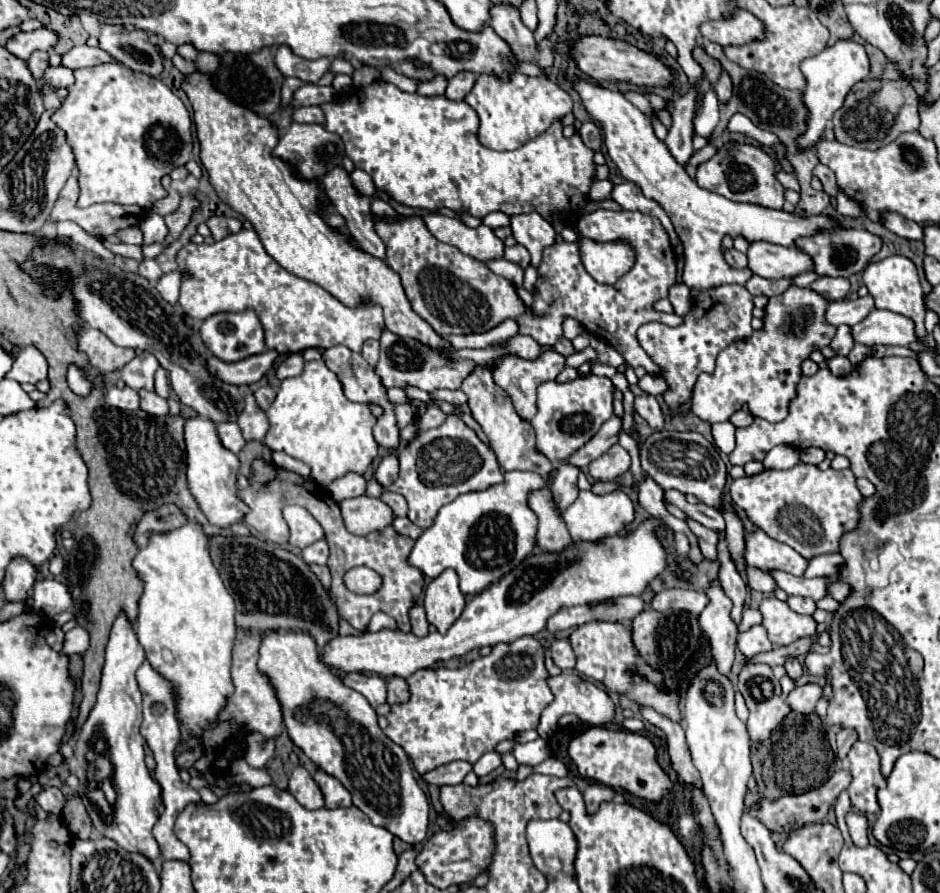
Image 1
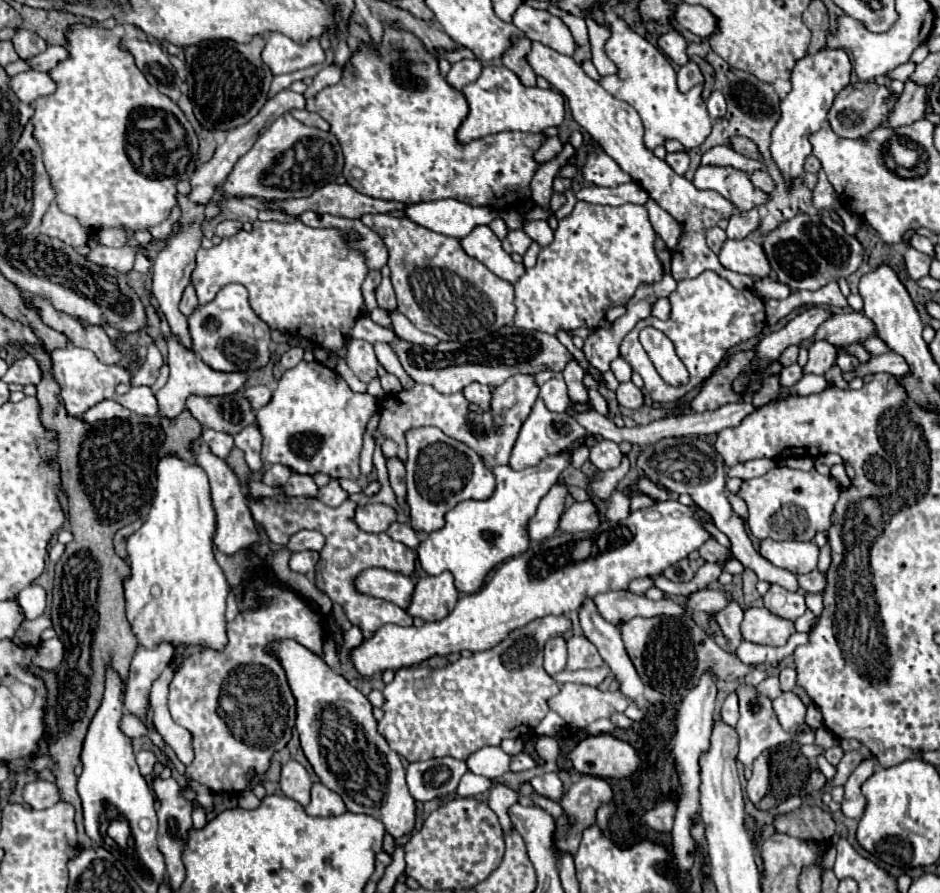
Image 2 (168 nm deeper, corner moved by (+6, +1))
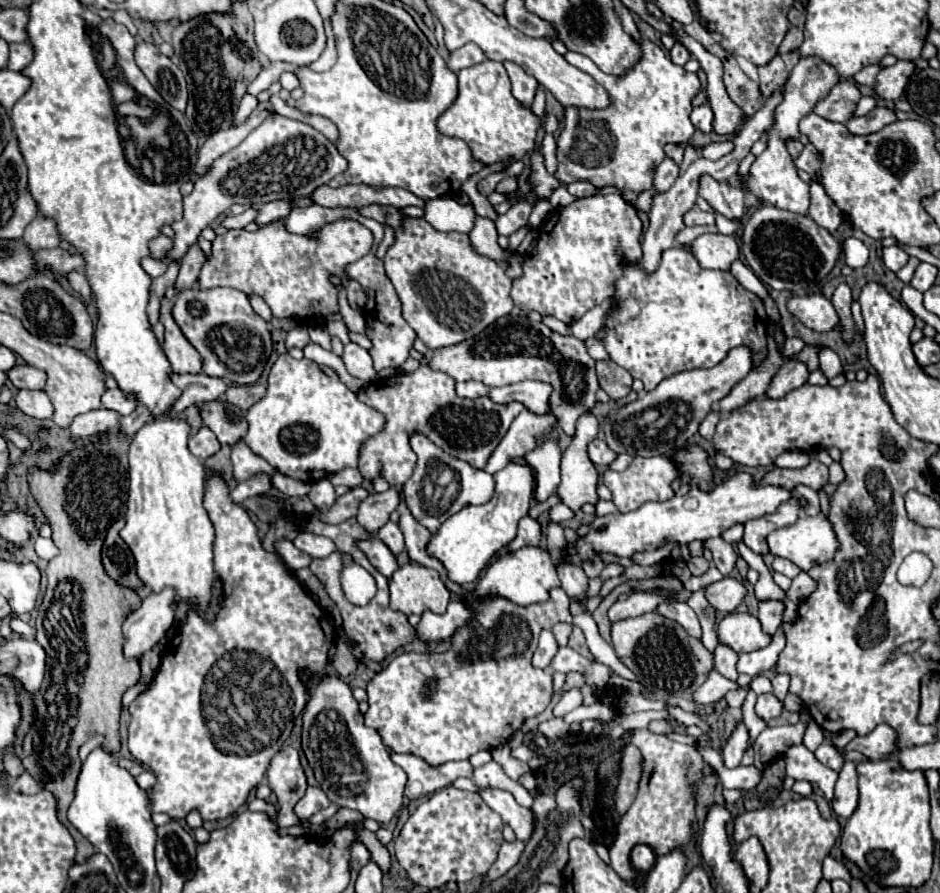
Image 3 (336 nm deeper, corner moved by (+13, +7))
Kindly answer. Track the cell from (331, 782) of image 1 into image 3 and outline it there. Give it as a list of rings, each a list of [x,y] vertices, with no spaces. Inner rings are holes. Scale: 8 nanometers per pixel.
[[[307,787],[307,793],[295,805],[295,813],[303,821],[303,819],[309,819],[311,815],[315,815],[317,811],[321,811],[321,809],[325,809],[329,805],[331,805],[331,801],[327,799],[327,795],[319,787]]]

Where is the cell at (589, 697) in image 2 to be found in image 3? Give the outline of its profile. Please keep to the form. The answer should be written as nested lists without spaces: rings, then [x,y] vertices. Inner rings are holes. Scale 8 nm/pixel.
[[[579,687],[569,689],[569,691],[565,691],[565,693],[561,695],[561,699],[555,703],[553,715],[563,717],[563,715],[571,713],[573,709],[577,709],[581,703],[583,703],[583,693],[581,693],[581,689],[579,689]]]

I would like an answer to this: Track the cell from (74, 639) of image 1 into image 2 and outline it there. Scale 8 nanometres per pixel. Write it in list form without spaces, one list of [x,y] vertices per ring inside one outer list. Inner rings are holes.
[[[58,637],[42,641],[42,645],[38,647],[38,653],[32,659],[32,665],[40,667],[44,671],[54,671],[62,661],[62,651],[64,651],[64,647]]]

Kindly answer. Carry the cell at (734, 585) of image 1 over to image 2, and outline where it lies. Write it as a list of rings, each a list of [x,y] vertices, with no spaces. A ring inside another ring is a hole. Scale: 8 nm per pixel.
[[[736,601],[730,603],[728,607],[724,607],[720,613],[716,613],[716,623],[718,623],[722,635],[728,641],[728,651],[730,653],[736,653],[736,649],[738,649],[738,645],[742,641],[742,635],[738,631],[740,621],[742,621],[742,609],[738,607]]]

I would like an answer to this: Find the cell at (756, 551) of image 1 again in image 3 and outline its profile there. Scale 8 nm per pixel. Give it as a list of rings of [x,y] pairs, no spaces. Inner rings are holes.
[[[801,513],[795,525],[773,531],[767,537],[767,545],[769,545],[771,555],[785,557],[785,559],[793,561],[797,567],[801,567],[803,571],[809,571],[813,565],[823,563],[823,561],[833,557],[833,553],[837,549],[837,539],[835,539],[833,527],[831,527],[831,523],[829,523],[829,519],[825,515],[819,513],[817,517],[807,517],[805,513]]]

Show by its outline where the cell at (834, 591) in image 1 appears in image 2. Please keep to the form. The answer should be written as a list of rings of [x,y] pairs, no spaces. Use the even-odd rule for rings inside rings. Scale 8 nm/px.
[[[812,571],[806,575],[796,575],[796,579],[798,579],[798,585],[810,593],[822,593],[826,587],[826,577],[818,571]]]

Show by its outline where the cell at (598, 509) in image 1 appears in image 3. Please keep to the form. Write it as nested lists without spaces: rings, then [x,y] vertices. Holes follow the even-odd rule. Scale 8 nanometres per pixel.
[[[557,503],[555,507],[551,507],[549,515],[551,515],[551,521],[555,521],[555,523],[569,521],[569,519],[573,519],[573,517],[575,517],[575,513],[573,513],[571,509],[567,509],[567,505],[563,505],[563,503]]]

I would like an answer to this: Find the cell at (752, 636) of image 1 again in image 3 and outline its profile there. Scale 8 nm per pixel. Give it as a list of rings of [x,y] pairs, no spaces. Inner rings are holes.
[[[779,629],[767,647],[757,649],[755,653],[741,653],[737,661],[737,671],[747,673],[751,677],[771,671],[777,665],[777,657],[783,647],[785,647],[785,637],[783,637],[783,631]]]

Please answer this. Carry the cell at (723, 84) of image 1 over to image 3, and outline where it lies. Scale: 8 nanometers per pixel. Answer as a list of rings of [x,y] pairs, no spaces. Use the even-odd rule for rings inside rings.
[[[699,105],[693,109],[691,113],[691,121],[697,129],[701,131],[711,131],[711,121],[713,121],[713,113],[711,113],[711,105]]]

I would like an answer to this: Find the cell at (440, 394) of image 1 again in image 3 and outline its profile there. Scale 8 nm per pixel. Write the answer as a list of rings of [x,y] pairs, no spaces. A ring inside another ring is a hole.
[[[421,365],[415,373],[397,373],[387,379],[377,379],[357,393],[357,397],[365,405],[373,407],[385,417],[383,429],[375,437],[363,441],[359,449],[359,471],[365,479],[373,479],[377,473],[383,471],[389,485],[403,485],[407,481],[417,461],[413,449],[407,443],[407,437],[413,429],[425,433],[447,453],[471,463],[473,467],[485,467],[491,453],[495,451],[495,445],[499,445],[499,441],[507,433],[511,421],[523,411],[523,405],[519,405],[517,401],[499,405],[491,399],[479,399],[473,403],[473,411],[455,417],[455,405],[461,406],[465,401],[457,397],[455,383],[449,375]]]

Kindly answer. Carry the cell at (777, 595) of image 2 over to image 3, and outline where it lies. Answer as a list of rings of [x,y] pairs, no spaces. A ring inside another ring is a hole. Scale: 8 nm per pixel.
[[[763,599],[759,601],[759,621],[763,623],[765,633],[773,635],[779,625],[783,623],[783,611],[785,611],[785,603],[781,599]]]

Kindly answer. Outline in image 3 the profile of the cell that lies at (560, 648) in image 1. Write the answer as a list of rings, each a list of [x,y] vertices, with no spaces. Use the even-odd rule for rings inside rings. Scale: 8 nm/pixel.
[[[543,631],[541,639],[539,639],[539,647],[537,647],[535,655],[533,655],[533,665],[539,667],[539,669],[547,669],[551,665],[553,657],[555,657],[557,649],[559,649],[559,645],[557,645],[553,633],[551,631]]]

